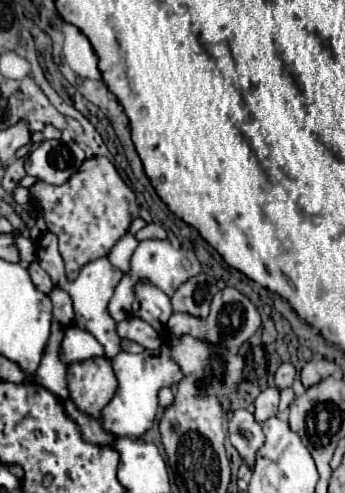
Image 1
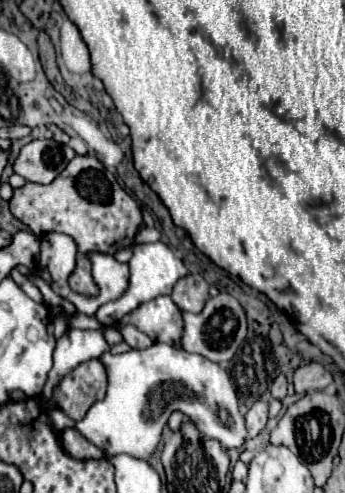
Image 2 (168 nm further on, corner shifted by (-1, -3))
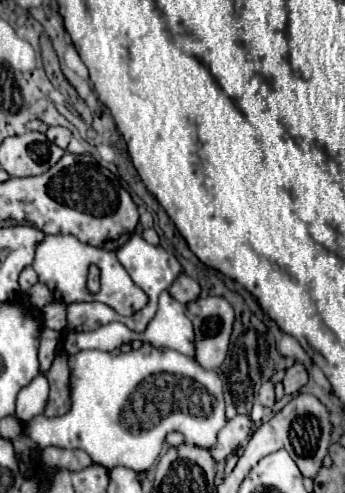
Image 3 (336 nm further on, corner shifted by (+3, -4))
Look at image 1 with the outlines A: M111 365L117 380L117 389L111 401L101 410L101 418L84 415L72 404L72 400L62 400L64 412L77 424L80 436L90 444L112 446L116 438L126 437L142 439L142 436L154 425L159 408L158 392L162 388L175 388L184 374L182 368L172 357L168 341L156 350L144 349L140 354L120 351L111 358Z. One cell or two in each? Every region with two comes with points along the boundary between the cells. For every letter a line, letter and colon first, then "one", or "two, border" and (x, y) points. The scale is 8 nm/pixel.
A: two, border (98, 419), (102, 429), (116, 437)

